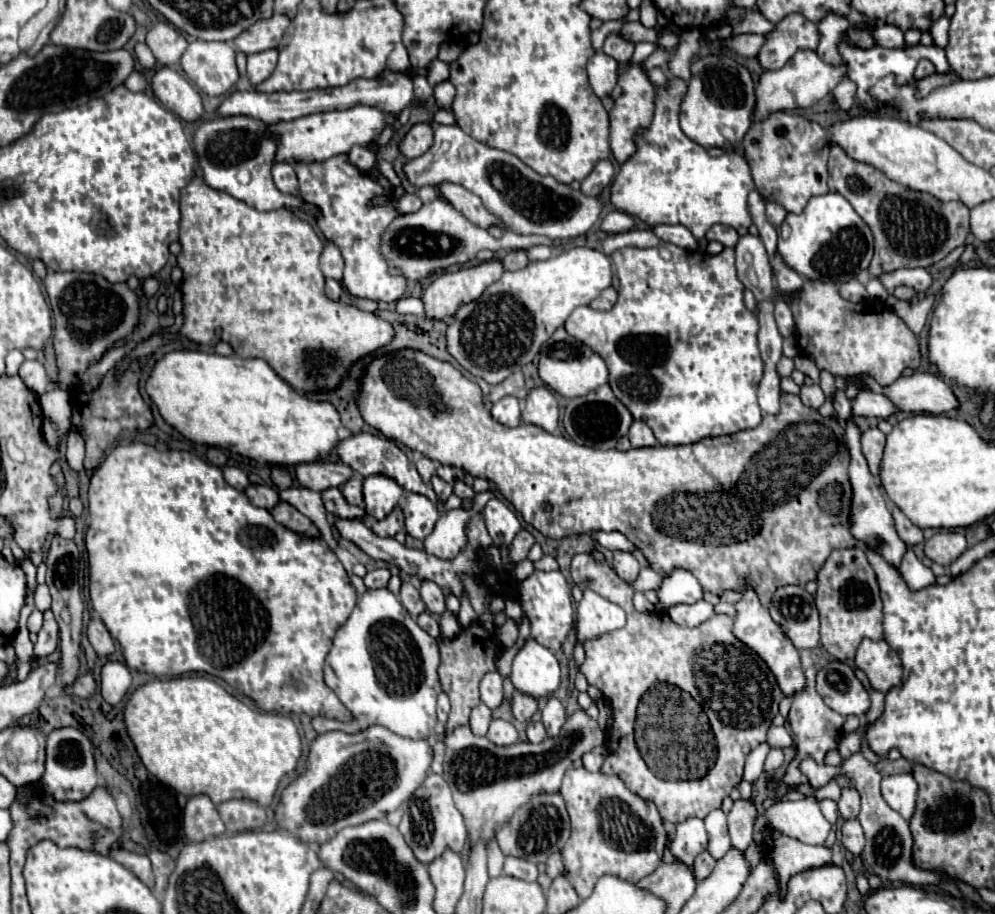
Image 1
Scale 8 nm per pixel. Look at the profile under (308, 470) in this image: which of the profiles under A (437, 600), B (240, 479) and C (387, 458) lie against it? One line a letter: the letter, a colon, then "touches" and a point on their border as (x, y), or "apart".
A: apart
B: apart
C: touches (346, 464)

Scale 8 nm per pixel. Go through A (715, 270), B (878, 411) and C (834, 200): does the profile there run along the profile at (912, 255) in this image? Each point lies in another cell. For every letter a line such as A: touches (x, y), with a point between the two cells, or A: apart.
A: apart
B: apart
C: touches (863, 222)

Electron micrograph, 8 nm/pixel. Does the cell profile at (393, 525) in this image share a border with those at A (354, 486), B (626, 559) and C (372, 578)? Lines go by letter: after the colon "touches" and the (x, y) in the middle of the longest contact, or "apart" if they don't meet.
A: apart
B: apart
C: apart

